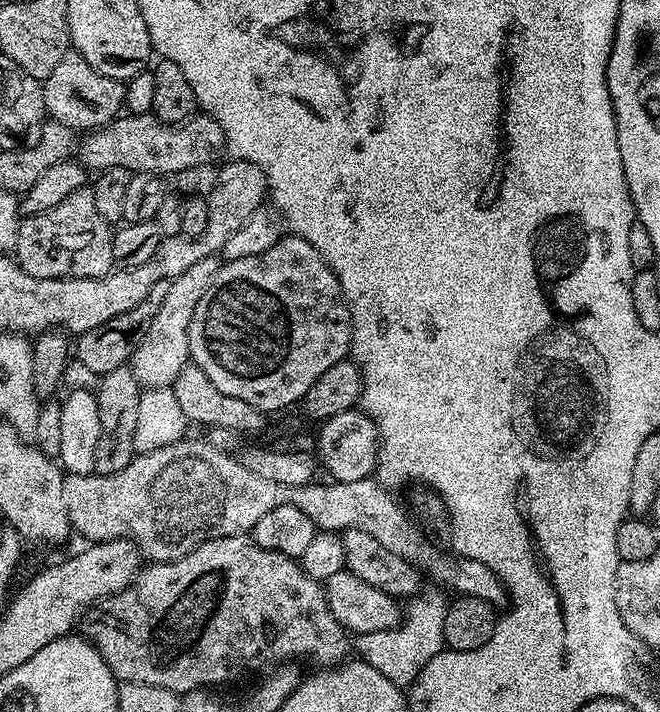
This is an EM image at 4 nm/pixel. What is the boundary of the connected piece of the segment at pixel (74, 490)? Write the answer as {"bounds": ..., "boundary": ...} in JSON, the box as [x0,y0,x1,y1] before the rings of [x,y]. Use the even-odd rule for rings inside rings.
{"bounds":[62,438,505,606],"boundary":[[[185,438],[170,446],[162,446],[160,450],[150,450],[133,456],[125,468],[114,474],[65,475],[62,482],[62,499],[66,501],[66,514],[70,518],[75,535],[85,536],[85,541],[88,542],[133,540],[141,553],[152,562],[177,560],[208,540],[251,533],[252,527],[266,514],[270,514],[270,510],[275,510],[278,506],[298,506],[298,510],[302,510],[302,514],[306,514],[306,518],[310,518],[310,522],[314,522],[316,529],[321,532],[343,534],[348,528],[366,530],[366,534],[378,538],[378,542],[382,542],[386,550],[398,554],[398,558],[406,558],[412,568],[418,569],[421,577],[428,579],[429,576],[436,583],[433,585],[437,589],[449,588],[456,596],[482,598],[494,606],[500,606],[503,600],[505,603],[504,585],[485,564],[451,551],[443,552],[438,545],[431,544],[420,533],[419,526],[412,524],[411,518],[400,509],[399,502],[391,496],[393,493],[379,482],[381,483],[379,479],[369,478],[362,482],[313,482],[302,486],[282,486],[282,482],[270,482],[267,478],[246,470],[246,466],[242,466],[235,455],[227,456],[222,449],[215,448],[204,440]]]}

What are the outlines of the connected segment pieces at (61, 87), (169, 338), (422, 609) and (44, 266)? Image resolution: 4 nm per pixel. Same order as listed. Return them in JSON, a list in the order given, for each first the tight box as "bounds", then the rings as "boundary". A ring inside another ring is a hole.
[{"bounds":[42,50,124,130],"boundary":[[[69,50],[62,62],[54,66],[50,78],[43,80],[42,87],[45,113],[73,130],[103,128],[121,115],[124,108],[124,84],[106,74],[98,74],[98,70],[94,70],[94,66],[90,66],[90,62],[75,50]]]},{"bounds":[130,256,221,389],"boundary":[[[203,256],[190,266],[190,270],[186,270],[186,274],[178,274],[178,278],[168,281],[162,307],[158,314],[154,314],[154,322],[150,322],[130,361],[132,373],[141,389],[171,388],[178,374],[190,363],[190,322],[194,318],[194,310],[198,310],[198,302],[202,302],[202,294],[206,294],[220,266],[221,261],[216,256]]]},{"bounds":[354,590,448,688],"boundary":[[[427,590],[411,597],[402,612],[402,621],[395,628],[358,634],[354,640],[357,657],[385,674],[390,682],[401,688],[409,687],[421,673],[422,667],[445,649],[445,622],[448,600],[441,591]]]},{"bounds":[14,191,113,278],"boundary":[[[91,191],[70,194],[54,210],[24,216],[16,231],[14,259],[26,274],[34,278],[102,278],[113,271],[113,229],[98,214]]]}]

